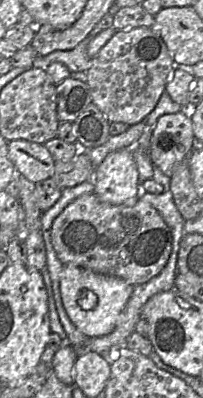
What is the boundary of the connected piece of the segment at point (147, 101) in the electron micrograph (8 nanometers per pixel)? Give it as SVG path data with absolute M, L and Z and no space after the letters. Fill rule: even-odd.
M151 28L118 30L92 58L92 65L87 70L92 103L110 123L137 124L157 105L174 67L165 43Z

